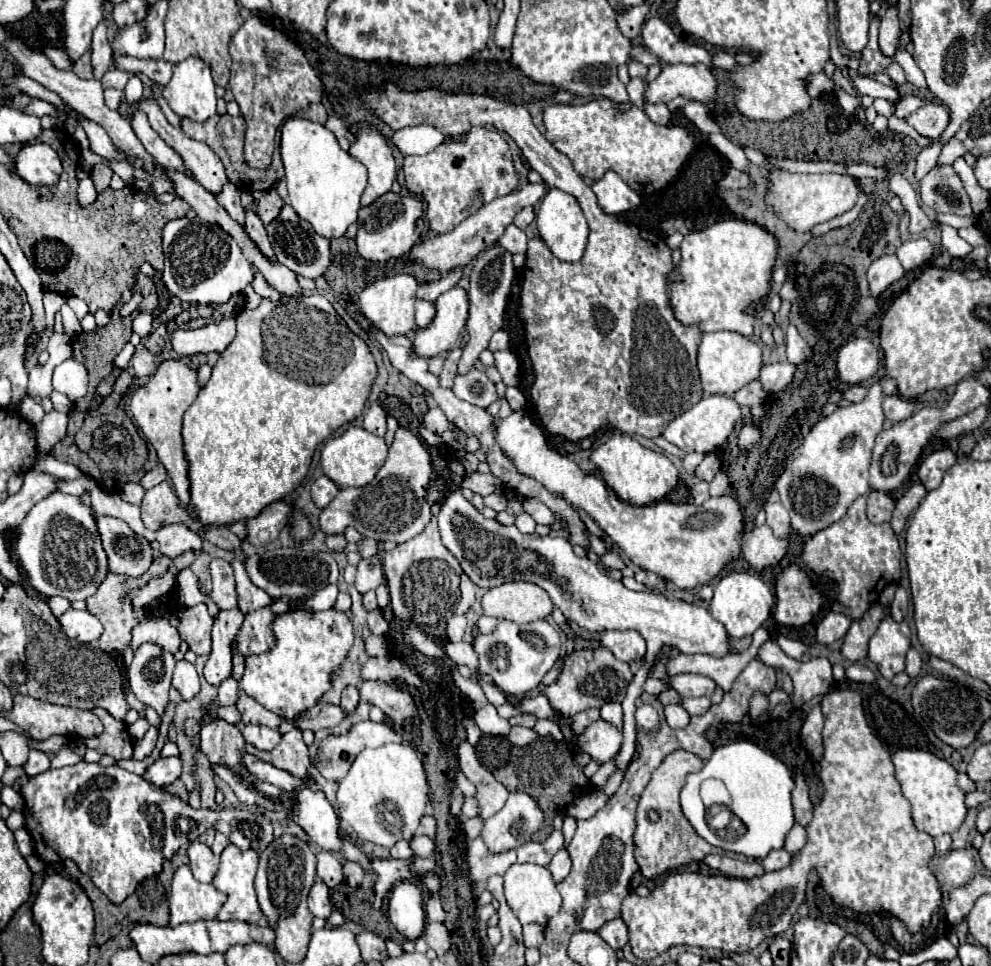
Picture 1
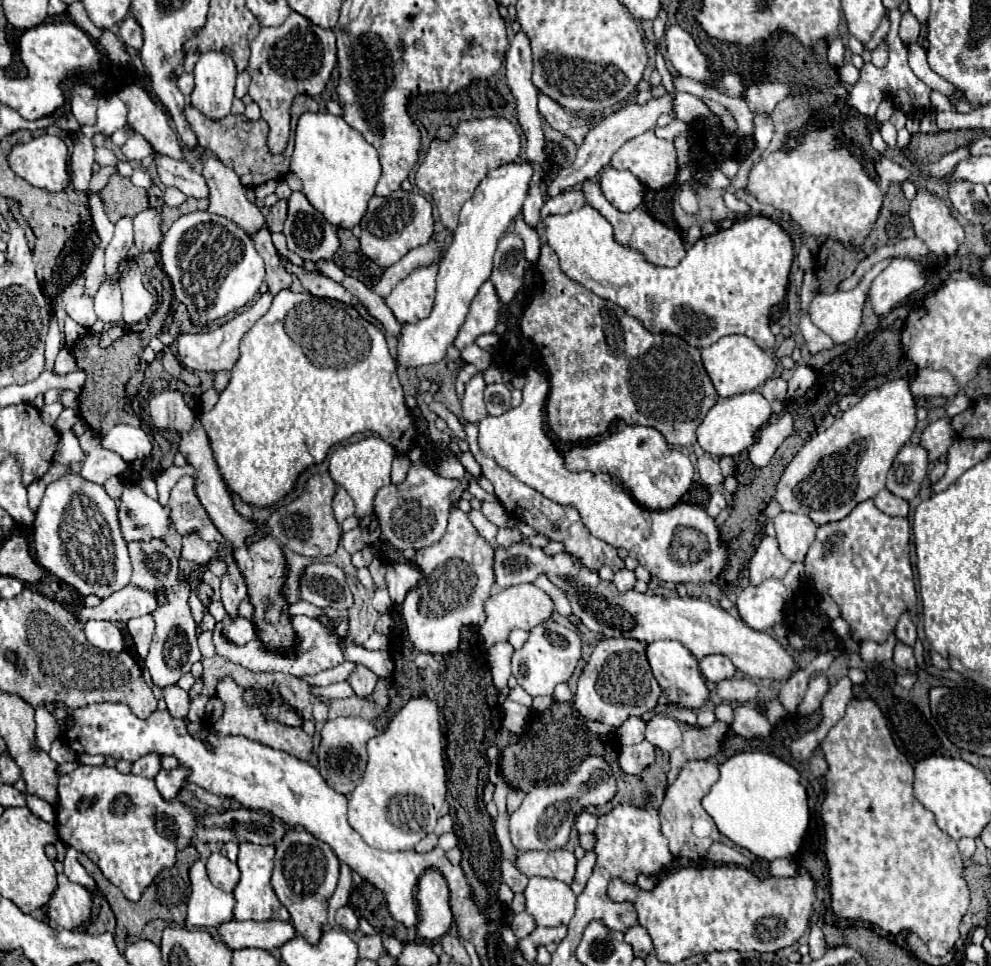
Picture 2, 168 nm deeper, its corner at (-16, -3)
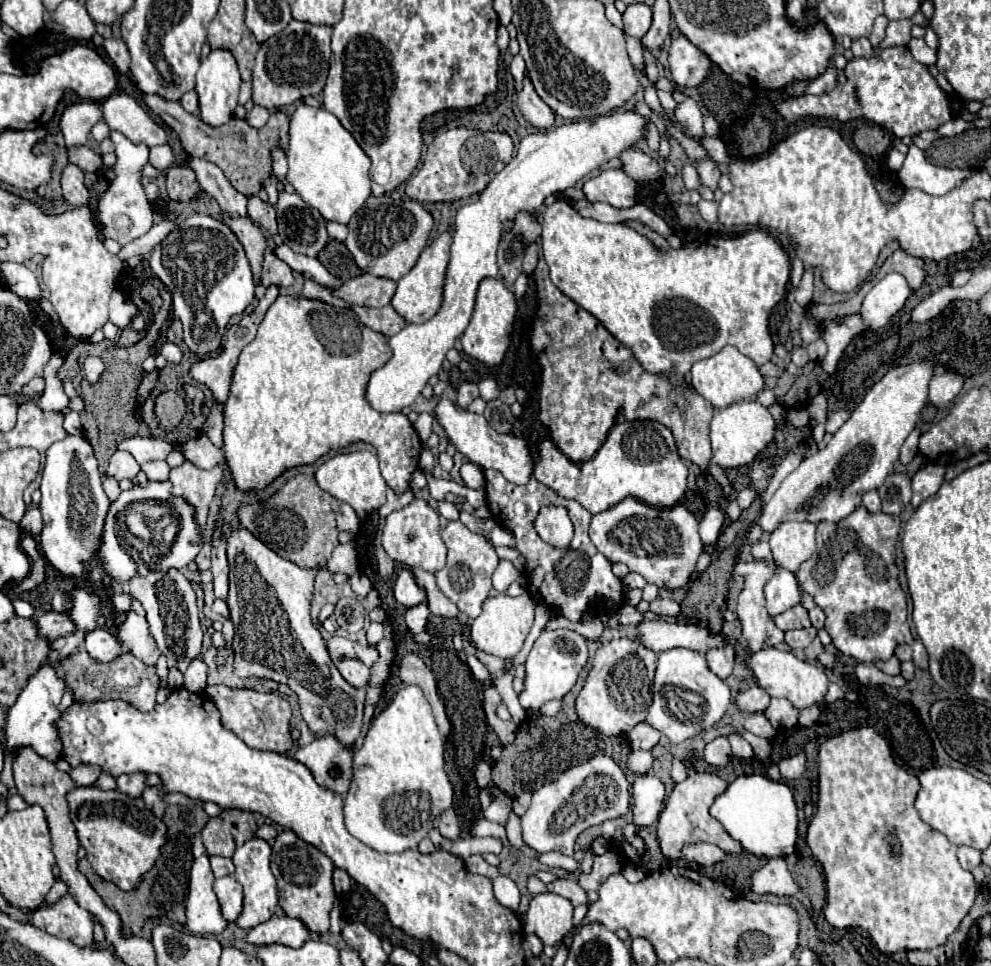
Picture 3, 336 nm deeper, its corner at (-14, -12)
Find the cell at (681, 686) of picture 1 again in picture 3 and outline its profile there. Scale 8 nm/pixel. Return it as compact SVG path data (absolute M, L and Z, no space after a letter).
M752 686L748 690L742 690L736 700L738 700L738 708L742 712L746 712L746 714L764 712L768 708L768 704L770 704L770 696L760 686Z

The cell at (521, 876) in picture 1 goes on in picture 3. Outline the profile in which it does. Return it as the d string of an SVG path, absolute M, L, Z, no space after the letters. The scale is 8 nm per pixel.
M540 894L524 916L524 932L536 934L544 946L558 946L572 928L572 904L558 894Z

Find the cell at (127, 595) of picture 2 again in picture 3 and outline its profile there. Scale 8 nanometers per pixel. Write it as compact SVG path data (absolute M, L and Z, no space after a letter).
M44 612L34 618L38 634L46 640L56 640L58 636L66 636L70 632L70 620L66 620L66 614L60 612Z

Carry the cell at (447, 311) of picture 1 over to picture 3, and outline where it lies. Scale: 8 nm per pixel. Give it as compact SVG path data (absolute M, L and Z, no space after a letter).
M500 276L498 278L484 278L478 286L476 306L474 306L470 324L460 338L464 354L468 354L470 358L476 358L478 362L484 362L484 364L494 364L494 366L502 364L504 354L510 346L514 318L516 318L516 298L514 298L512 290L504 284L504 280Z

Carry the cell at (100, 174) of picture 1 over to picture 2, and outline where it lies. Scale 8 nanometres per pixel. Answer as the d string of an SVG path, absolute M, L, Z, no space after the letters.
M102 167L98 173L94 173L94 177L92 177L92 181L90 181L90 189L92 191L102 191L104 189L104 185L108 183L108 179L110 179L110 175L114 173L116 169L114 167Z

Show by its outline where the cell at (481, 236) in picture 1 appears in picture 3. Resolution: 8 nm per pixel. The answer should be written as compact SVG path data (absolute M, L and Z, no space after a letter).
M362 274L342 282L338 288L330 288L336 298L346 300L352 306L386 306L394 296L396 282L388 278L378 278L372 274Z

